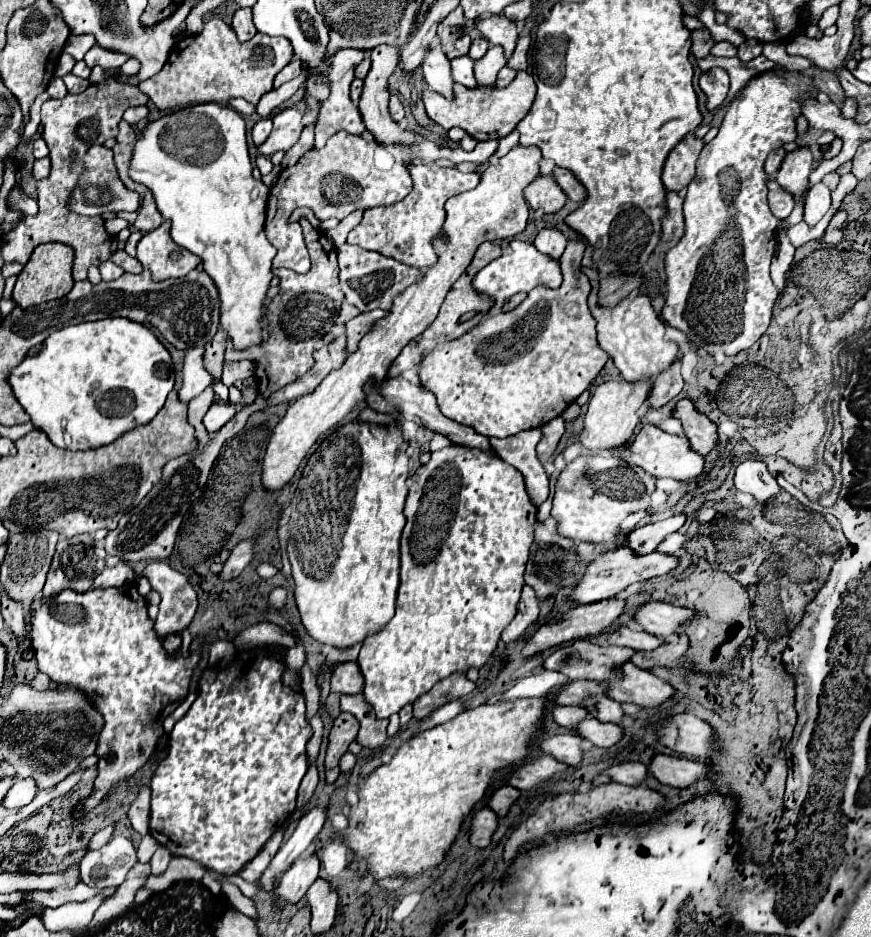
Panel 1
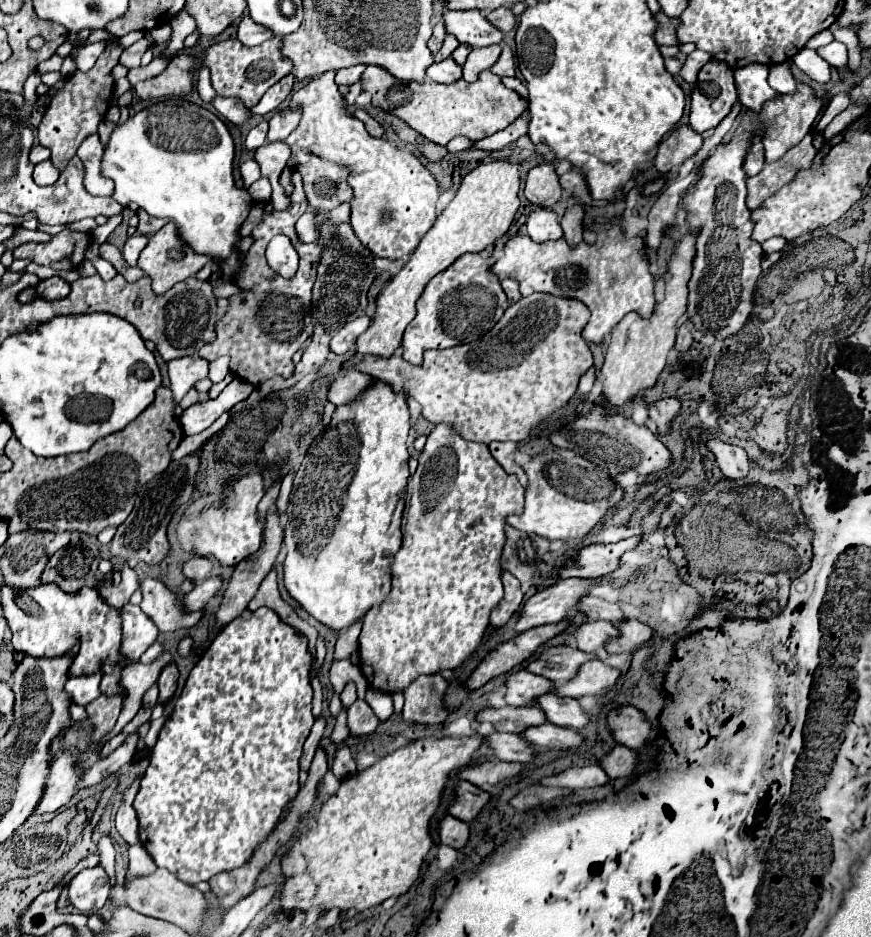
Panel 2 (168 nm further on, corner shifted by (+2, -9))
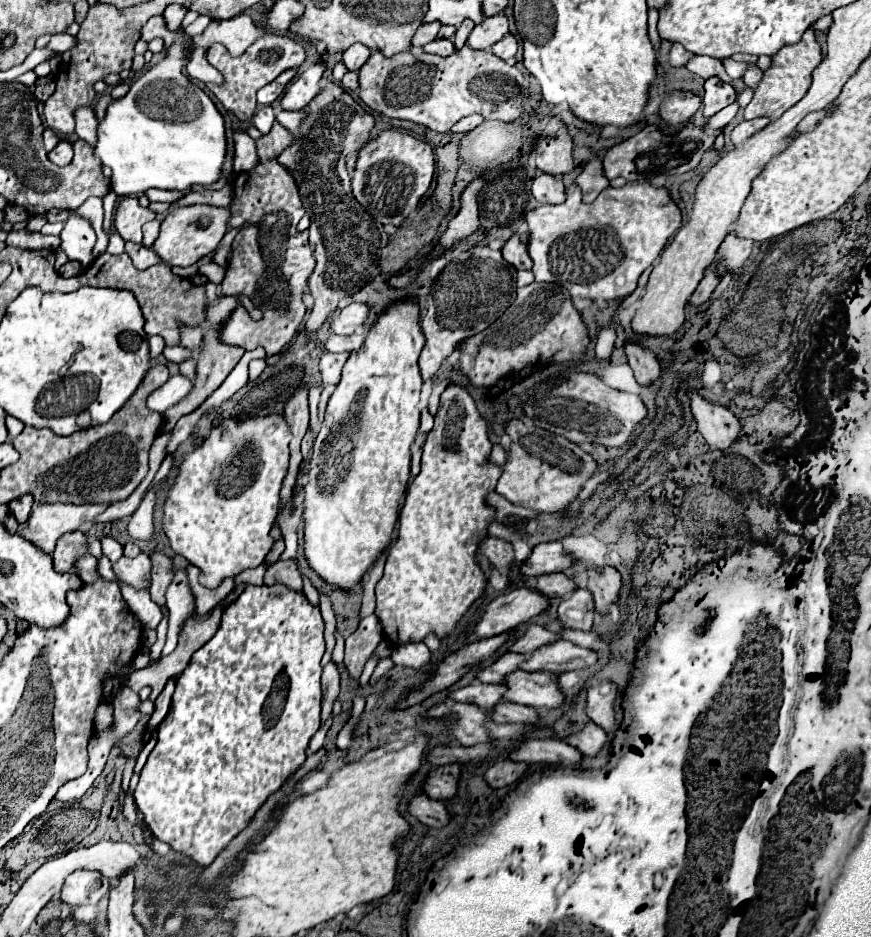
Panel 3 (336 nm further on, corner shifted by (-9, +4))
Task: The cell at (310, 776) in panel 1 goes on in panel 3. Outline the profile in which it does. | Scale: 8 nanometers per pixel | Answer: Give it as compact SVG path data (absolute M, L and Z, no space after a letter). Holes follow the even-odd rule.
M330 660L322 672L322 720L332 714L332 702L340 692L340 674L336 664Z

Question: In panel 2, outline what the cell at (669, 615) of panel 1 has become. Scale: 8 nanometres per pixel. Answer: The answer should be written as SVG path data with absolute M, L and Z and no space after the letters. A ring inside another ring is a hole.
M589 595L589 597L585 597L581 601L581 611L593 621L601 619L601 621L611 621L613 625L619 625L619 623L623 623L627 619L619 605L607 603L607 601L603 601L599 597L593 597L593 595Z

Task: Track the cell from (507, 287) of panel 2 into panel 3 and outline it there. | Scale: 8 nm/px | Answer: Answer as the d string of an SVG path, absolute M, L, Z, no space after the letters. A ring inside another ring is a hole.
M528 232L522 234L512 234L508 238L508 242L502 248L502 256L508 264L512 264L514 268L522 270L522 268L532 268L532 260L528 256Z

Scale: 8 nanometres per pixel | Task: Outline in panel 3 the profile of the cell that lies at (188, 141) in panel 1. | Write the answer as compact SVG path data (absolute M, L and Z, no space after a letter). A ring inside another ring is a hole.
M170 4L164 10L164 22L170 32L176 34L174 42L166 48L164 60L154 64L140 76L134 76L130 90L126 96L112 100L106 108L104 120L98 124L98 142L94 154L102 158L102 164L112 170L110 186L118 196L138 196L148 188L164 188L164 190L184 190L192 184L214 184L220 178L220 168L226 154L226 134L224 134L224 118L216 110L212 98L200 90L196 84L184 76L184 66L190 60L192 40L184 32L182 20L186 16L186 8L182 4Z

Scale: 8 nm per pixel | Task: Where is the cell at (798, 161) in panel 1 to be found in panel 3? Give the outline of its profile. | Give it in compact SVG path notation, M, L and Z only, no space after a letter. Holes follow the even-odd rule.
M810 26L806 30L806 36L802 36L802 40L798 44L786 44L786 48L780 48L770 58L772 58L772 66L768 70L764 70L764 76L762 76L756 92L754 92L752 102L744 108L744 118L746 120L760 118L760 116L768 116L770 120L774 120L774 118L782 116L798 100L802 100L802 96L808 92L810 80L812 80L812 70L822 60L820 44L814 36L814 28Z

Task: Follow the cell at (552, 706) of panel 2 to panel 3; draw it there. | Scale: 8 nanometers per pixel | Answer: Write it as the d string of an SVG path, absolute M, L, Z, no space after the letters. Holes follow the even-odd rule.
M510 672L504 680L506 692L504 700L518 704L528 704L536 710L540 708L558 708L564 702L556 676L550 672Z

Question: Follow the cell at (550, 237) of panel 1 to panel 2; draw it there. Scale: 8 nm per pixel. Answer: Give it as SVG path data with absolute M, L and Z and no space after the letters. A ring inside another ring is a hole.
M537 207L529 217L527 217L527 231L529 237L535 243L543 243L543 241L557 241L559 237L563 237L561 225L557 221L557 215L553 209L541 209Z

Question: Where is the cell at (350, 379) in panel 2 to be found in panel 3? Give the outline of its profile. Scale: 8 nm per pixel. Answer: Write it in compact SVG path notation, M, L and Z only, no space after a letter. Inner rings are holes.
M322 352L320 354L320 374L322 374L322 382L324 384L338 384L340 380L340 372L342 372L342 366L346 362L348 354L346 352L338 352L338 354L332 354L332 352Z

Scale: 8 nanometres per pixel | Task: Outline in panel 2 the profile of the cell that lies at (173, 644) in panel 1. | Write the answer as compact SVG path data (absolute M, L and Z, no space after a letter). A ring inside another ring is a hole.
M175 663L167 665L167 669L163 669L163 673L159 675L159 703L165 703L173 697L177 689L177 679L179 679L177 665Z

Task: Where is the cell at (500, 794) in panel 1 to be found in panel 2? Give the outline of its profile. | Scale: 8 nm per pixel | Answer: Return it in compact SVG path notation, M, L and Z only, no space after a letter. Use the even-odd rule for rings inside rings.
M459 781L457 785L457 799L449 807L449 813L457 819L463 819L465 823L471 823L477 819L477 815L483 811L483 807L491 801L491 795L469 781Z

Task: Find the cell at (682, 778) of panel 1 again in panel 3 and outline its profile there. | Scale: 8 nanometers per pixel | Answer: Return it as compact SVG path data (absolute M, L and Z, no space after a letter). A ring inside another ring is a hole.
M586 722L580 732L564 736L562 740L570 742L574 748L578 748L582 754L588 754L588 756L596 756L600 752L600 748L610 742L608 734L594 722Z

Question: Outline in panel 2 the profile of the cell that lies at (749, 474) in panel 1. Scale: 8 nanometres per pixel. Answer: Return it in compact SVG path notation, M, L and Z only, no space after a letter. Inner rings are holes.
M715 439L709 441L707 447L715 453L719 469L729 481L745 479L749 475L749 457L741 447L729 445L723 441L715 441Z

